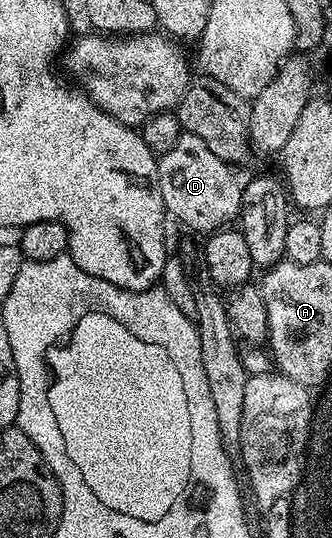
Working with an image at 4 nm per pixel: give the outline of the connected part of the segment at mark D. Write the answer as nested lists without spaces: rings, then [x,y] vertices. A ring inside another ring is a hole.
[[[183,132],[176,144],[158,158],[158,183],[167,211],[201,236],[229,227],[233,223],[230,221],[242,213],[243,188],[243,183],[230,170],[233,170],[231,163],[220,160],[200,136]]]

